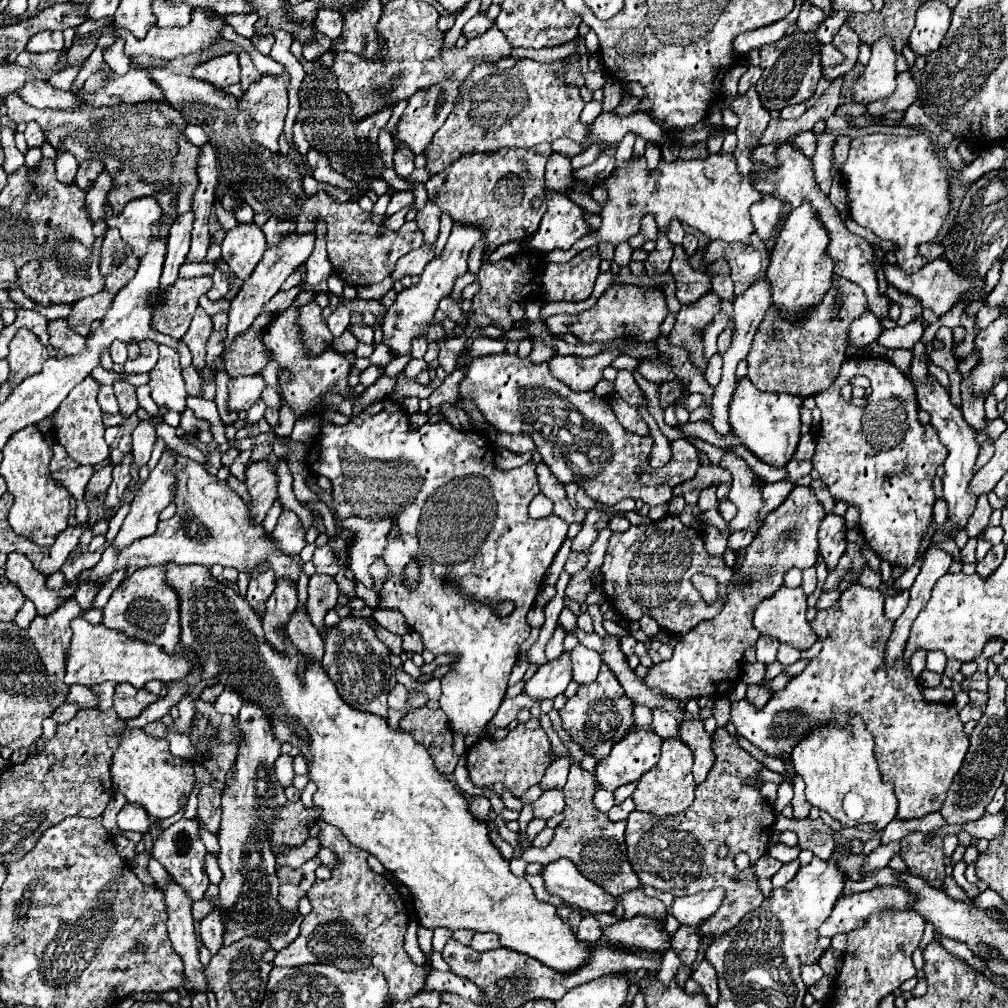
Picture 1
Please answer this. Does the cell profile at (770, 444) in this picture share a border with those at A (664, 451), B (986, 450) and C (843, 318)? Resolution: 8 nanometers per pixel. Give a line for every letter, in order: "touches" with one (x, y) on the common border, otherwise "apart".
A: apart
B: apart
C: touches (772, 391)

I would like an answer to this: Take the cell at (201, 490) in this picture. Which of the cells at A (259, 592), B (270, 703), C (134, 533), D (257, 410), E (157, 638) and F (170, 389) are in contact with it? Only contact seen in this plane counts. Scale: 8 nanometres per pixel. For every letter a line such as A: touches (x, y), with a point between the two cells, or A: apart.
A: touches (265, 571)
B: touches (188, 564)
C: touches (136, 540)
D: apart
E: touches (152, 564)
F: apart

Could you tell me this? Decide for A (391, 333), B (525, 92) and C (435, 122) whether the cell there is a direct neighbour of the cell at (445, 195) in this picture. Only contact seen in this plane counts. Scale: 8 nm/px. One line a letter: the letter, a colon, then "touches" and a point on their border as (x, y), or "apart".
A: touches (472, 225)
B: touches (491, 149)
C: apart

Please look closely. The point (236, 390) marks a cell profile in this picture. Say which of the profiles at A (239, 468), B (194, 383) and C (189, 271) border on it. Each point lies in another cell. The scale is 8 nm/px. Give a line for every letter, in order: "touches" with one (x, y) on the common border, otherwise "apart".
A: apart
B: apart
C: apart

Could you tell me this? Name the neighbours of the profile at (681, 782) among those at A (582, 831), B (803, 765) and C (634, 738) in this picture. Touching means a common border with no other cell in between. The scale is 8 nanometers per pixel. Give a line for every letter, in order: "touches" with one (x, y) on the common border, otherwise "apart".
A: apart
B: apart
C: touches (656, 762)

